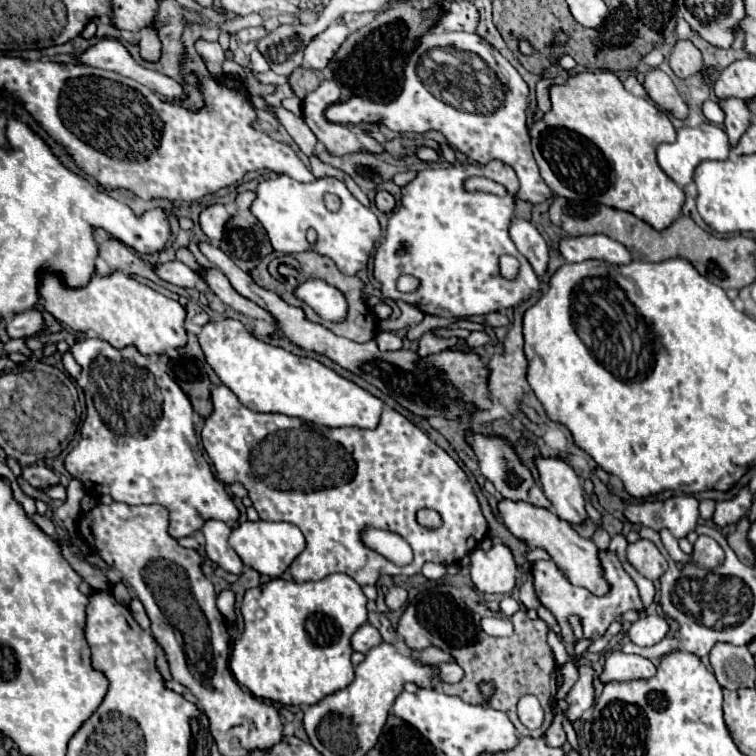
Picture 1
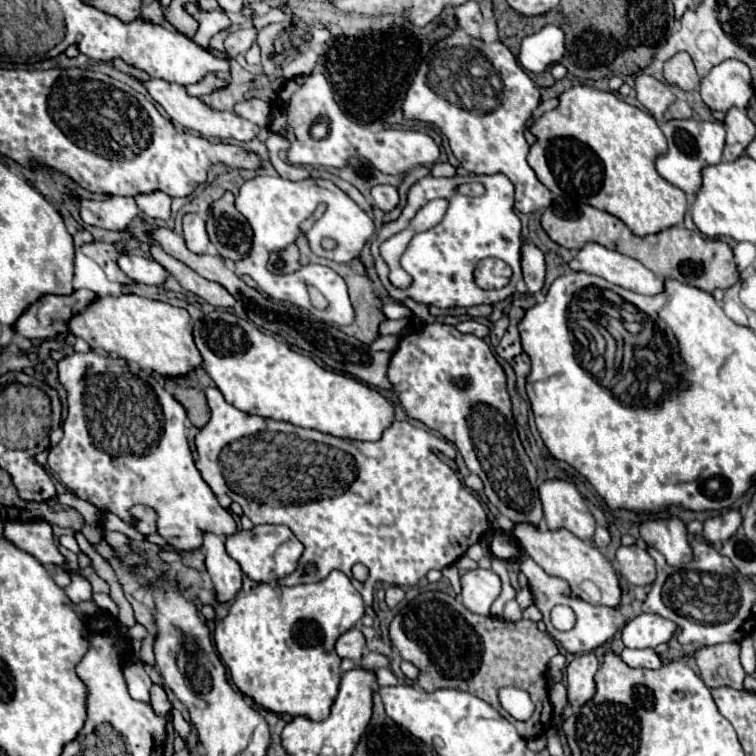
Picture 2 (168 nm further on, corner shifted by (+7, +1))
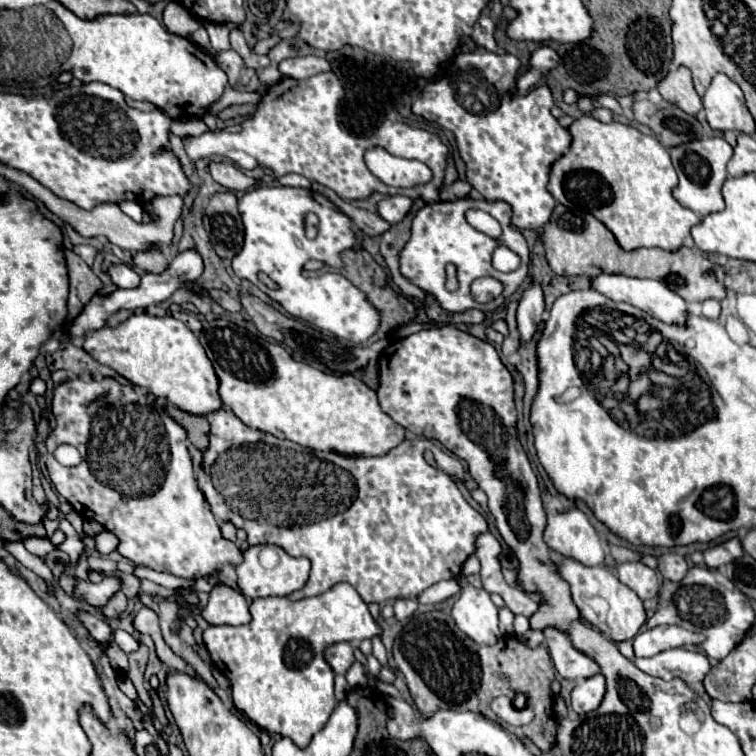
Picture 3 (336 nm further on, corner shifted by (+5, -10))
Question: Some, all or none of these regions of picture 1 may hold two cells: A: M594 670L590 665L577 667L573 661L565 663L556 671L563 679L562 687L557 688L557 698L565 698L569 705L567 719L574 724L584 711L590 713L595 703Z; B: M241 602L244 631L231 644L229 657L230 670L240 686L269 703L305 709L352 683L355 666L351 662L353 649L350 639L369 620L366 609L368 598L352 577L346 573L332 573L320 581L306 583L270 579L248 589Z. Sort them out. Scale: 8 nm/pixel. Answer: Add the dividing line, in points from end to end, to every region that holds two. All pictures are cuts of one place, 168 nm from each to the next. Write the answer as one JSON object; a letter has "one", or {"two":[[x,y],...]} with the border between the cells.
{"A":{"two":[[578,667],[577,679],[565,698]]},"B":"one"}

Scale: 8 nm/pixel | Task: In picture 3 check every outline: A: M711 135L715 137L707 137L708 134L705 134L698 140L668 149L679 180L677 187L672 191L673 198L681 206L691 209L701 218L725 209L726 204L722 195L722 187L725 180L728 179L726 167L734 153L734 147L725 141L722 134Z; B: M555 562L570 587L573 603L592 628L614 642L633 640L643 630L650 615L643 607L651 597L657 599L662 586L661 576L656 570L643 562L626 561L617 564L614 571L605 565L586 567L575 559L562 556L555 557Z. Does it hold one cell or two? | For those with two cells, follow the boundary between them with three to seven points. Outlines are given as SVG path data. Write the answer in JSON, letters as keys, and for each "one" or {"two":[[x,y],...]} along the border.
{"A":"one","B":{"two":[[614,570],[615,575],[645,603]]}}

